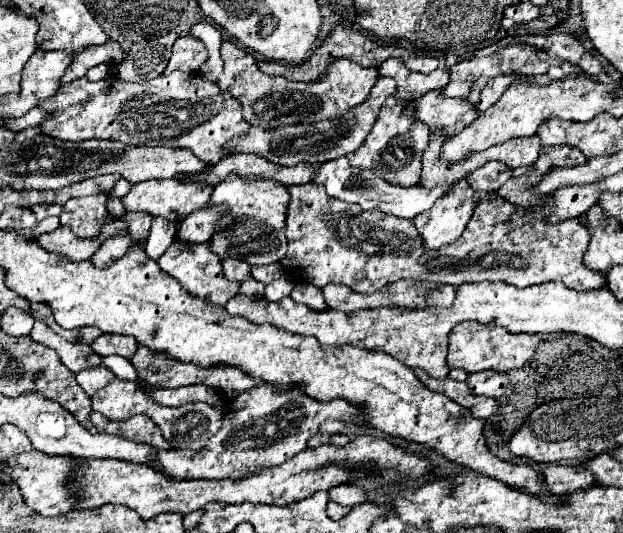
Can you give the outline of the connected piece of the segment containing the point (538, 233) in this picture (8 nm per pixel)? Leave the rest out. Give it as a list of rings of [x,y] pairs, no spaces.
[[[313,183],[287,189],[291,195],[287,211],[289,251],[281,265],[317,287],[343,283],[357,293],[375,293],[399,279],[421,279],[455,287],[479,281],[503,281],[515,287],[561,281],[571,289],[597,289],[605,285],[603,273],[583,265],[589,235],[577,219],[547,223],[543,215],[529,213],[527,221],[509,223],[509,217],[517,211],[515,205],[503,197],[483,199],[459,241],[439,247],[439,251],[423,251],[423,239],[419,239],[411,219],[363,211],[359,205],[329,197],[323,187]]]

